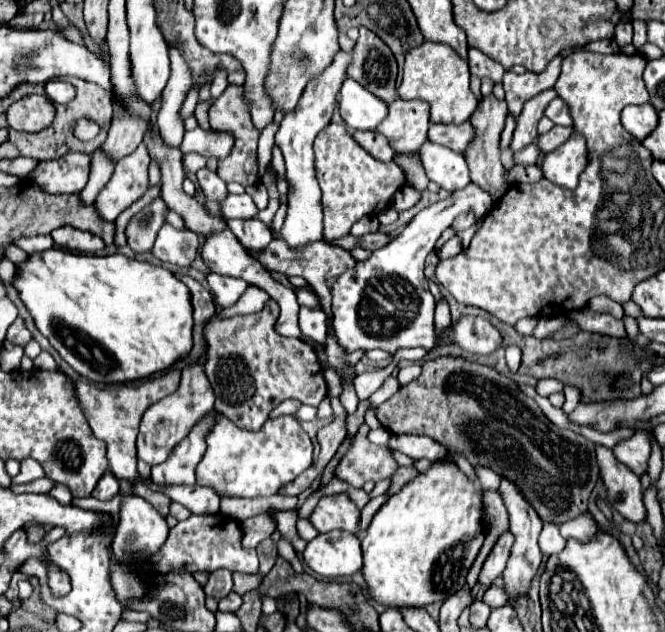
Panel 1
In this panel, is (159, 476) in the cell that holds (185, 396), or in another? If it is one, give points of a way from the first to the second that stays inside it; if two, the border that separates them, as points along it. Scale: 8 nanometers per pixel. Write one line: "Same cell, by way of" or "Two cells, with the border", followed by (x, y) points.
Two cells, with the border (152, 467), (166, 462), (175, 446), (189, 435), (193, 426), (204, 415), (212, 413)

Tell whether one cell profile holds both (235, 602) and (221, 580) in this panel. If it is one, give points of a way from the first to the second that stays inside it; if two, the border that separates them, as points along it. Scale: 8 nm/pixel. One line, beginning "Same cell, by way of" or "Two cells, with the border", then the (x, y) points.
Two cells, with the border (218, 601), (221, 601), (223, 598), (225, 598), (225, 596), (227, 596), (227, 594), (229, 594), (229, 592), (232, 591)

